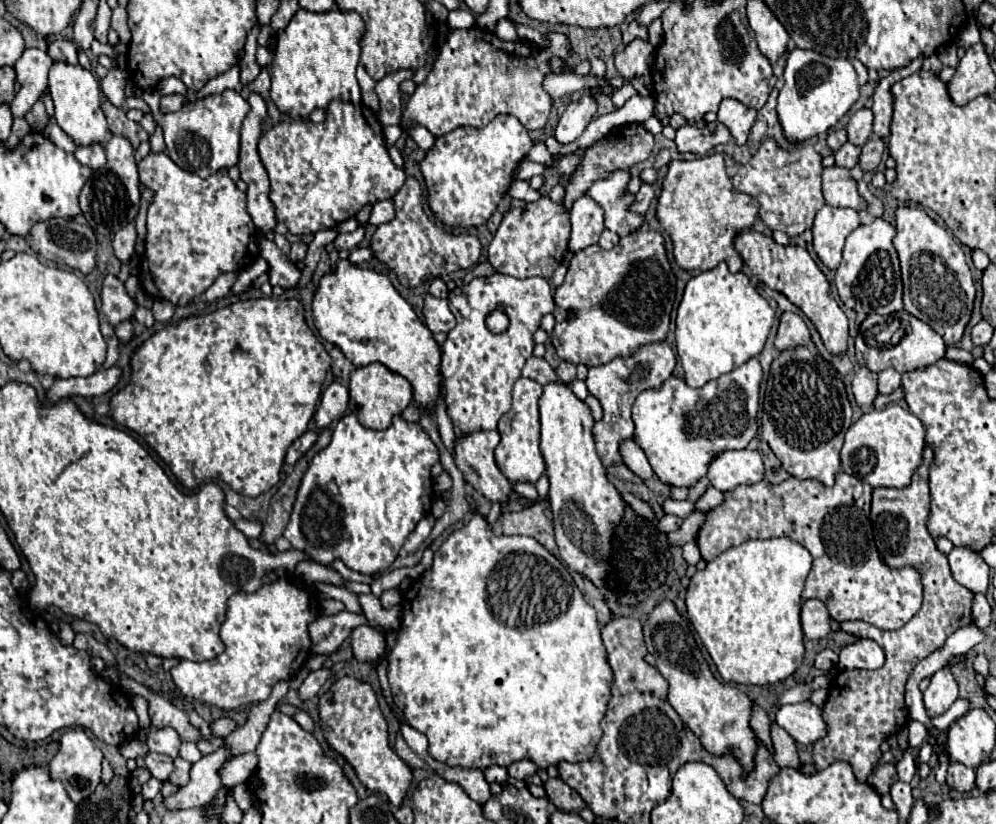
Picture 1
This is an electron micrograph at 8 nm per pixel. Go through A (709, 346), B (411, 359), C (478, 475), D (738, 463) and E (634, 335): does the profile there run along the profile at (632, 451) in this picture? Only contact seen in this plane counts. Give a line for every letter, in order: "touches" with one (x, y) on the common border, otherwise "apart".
A: apart
B: apart
C: apart
D: apart
E: apart

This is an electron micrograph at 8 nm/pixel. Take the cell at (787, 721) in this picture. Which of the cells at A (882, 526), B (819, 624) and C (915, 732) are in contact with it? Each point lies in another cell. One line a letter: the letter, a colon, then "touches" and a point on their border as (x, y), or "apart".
A: touches (825, 728)
B: apart
C: apart

